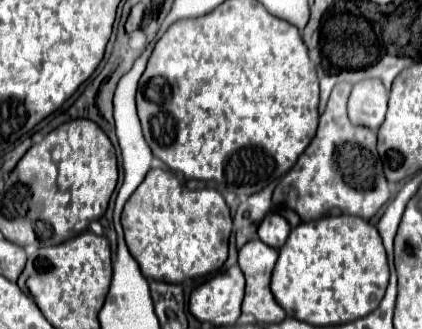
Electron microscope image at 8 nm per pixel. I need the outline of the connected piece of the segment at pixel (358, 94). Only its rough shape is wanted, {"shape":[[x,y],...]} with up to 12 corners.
{"shape":[[381,79],[355,83],[351,123],[377,131],[387,111]]}

